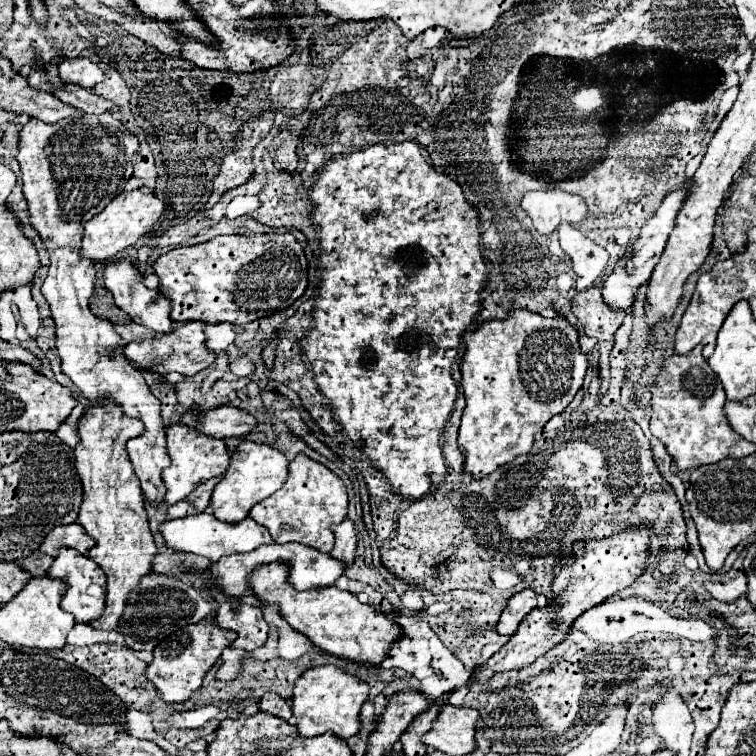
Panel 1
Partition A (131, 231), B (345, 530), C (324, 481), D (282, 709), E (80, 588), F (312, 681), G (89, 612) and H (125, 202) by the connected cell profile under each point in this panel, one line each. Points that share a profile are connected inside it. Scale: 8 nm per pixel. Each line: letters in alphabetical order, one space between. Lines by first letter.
A H
B
C
D
E G
F

